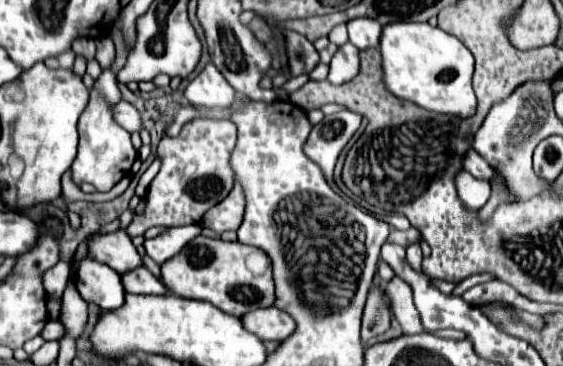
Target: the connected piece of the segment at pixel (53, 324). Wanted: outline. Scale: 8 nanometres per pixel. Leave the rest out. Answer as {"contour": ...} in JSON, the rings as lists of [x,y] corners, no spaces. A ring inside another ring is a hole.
{"contour":[[[50,320],[46,323],[41,336],[46,341],[59,340],[65,334],[65,329],[59,320]]]}

